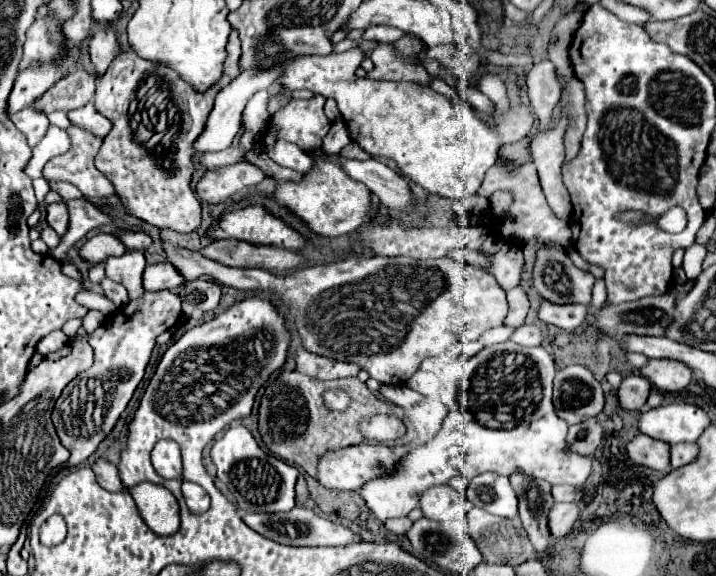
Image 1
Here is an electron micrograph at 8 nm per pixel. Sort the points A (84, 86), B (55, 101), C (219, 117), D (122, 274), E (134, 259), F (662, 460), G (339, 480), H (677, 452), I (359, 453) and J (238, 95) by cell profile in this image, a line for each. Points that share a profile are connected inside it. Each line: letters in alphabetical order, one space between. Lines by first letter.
A B
C J
D E
F
G I
H

